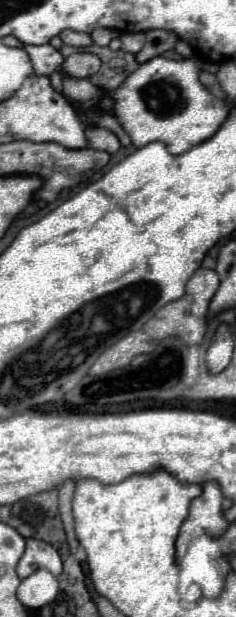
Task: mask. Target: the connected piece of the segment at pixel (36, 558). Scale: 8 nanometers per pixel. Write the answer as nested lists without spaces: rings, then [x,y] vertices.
[[[26,539],[26,551],[18,563],[18,577],[24,579],[38,569],[46,569],[58,577],[62,573],[62,559],[50,543]]]

